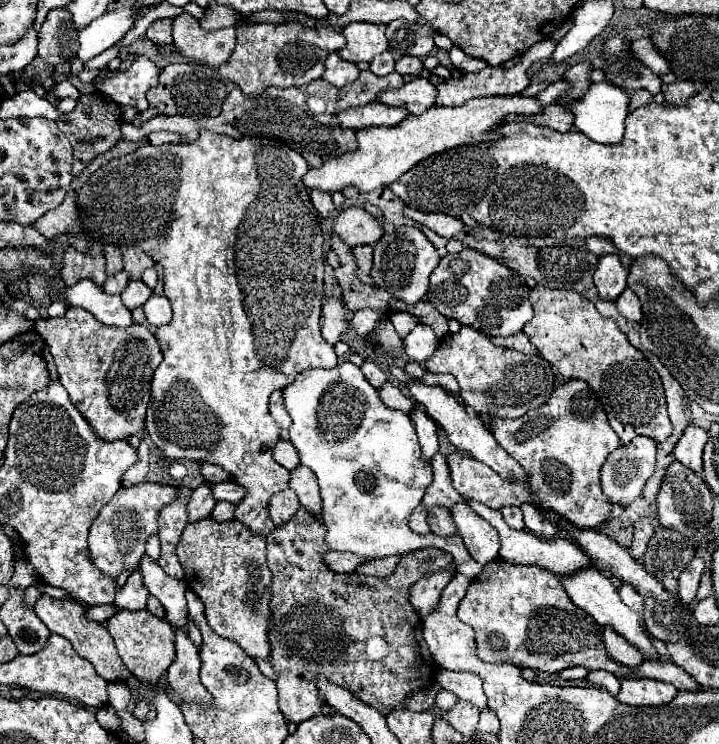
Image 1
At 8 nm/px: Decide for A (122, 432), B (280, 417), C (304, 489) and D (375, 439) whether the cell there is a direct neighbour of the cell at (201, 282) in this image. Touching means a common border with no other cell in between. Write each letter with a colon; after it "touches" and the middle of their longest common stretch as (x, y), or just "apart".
A: touches (153, 374)
B: touches (270, 412)
C: touches (289, 479)
D: touches (312, 368)

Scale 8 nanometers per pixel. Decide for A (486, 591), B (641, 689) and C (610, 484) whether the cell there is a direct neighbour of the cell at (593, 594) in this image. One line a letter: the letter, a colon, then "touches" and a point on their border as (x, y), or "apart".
A: touches (577, 605)
B: apart
C: apart

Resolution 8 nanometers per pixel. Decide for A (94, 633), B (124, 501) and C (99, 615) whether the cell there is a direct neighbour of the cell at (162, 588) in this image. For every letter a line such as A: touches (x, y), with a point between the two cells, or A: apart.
A: apart
B: touches (139, 561)
C: apart

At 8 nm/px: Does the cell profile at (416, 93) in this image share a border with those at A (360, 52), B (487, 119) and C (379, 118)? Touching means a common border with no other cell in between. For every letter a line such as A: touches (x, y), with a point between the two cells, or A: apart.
A: apart
B: touches (422, 112)
C: touches (392, 106)

